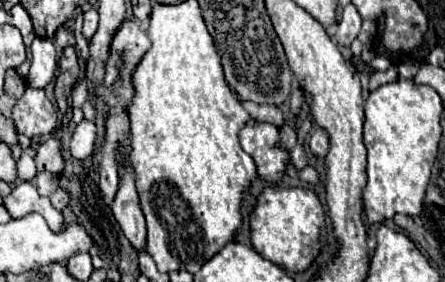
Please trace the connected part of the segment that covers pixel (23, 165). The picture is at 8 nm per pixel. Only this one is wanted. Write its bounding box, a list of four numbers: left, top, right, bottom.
[17,153,37,180]

